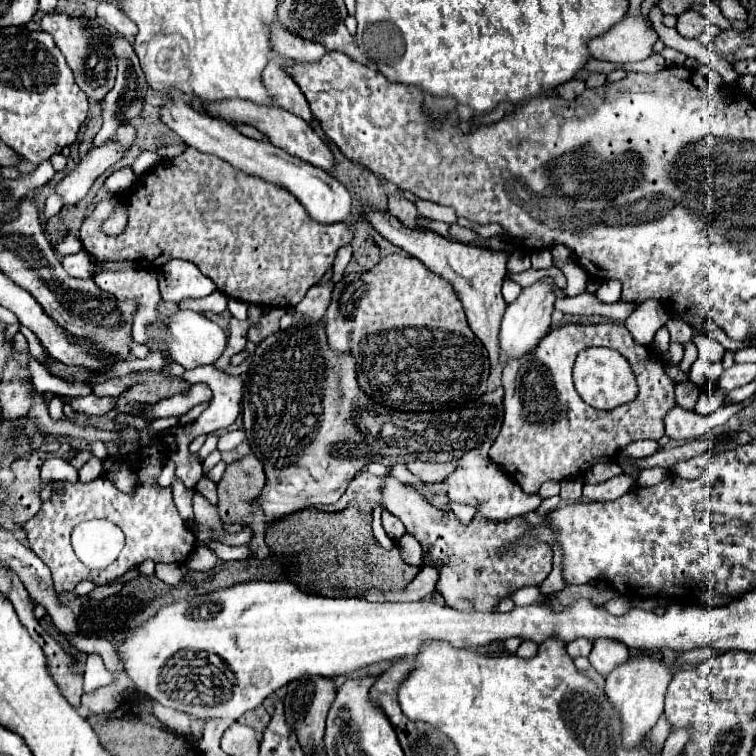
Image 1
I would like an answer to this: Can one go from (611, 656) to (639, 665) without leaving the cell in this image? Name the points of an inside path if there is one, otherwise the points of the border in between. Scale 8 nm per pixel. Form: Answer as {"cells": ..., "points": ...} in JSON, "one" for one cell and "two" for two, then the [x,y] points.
{"cells":"two","points":[[603,679],[606,676],[609,676],[610,672],[613,669],[617,669],[619,665],[623,665],[627,661],[629,661],[629,657],[631,656]]}

